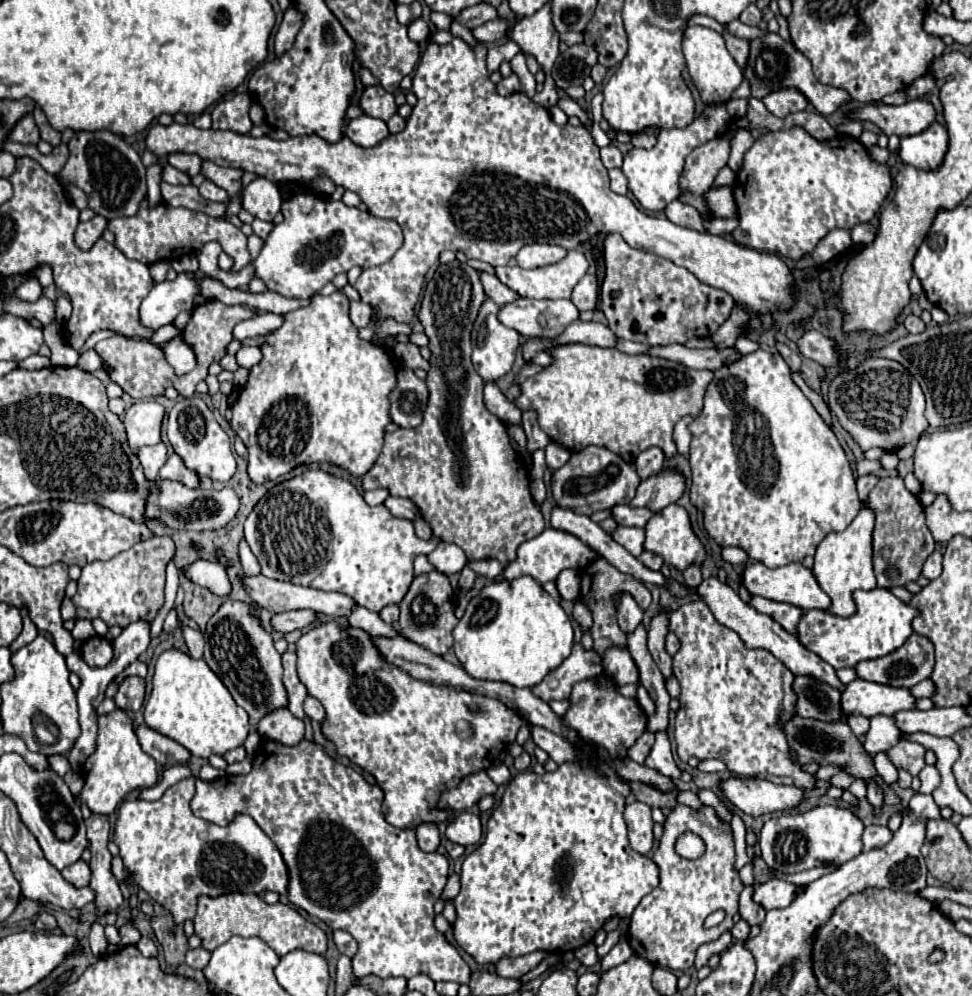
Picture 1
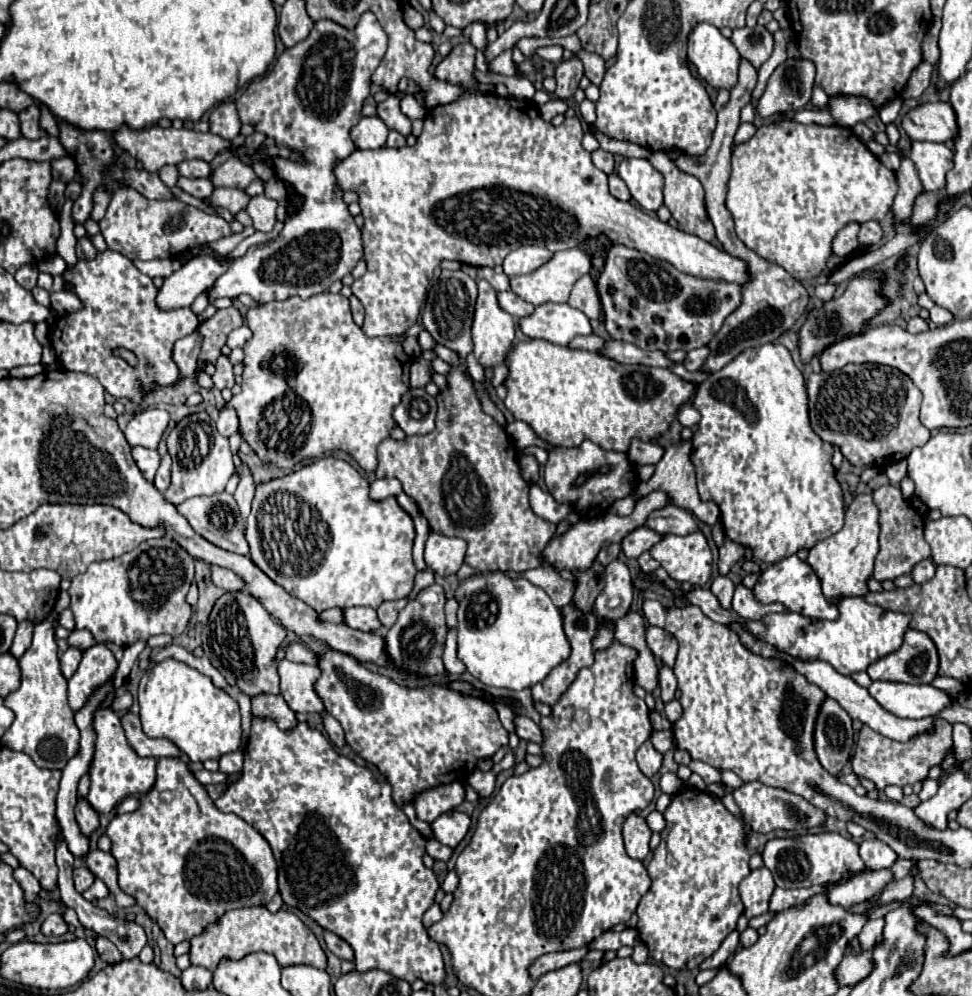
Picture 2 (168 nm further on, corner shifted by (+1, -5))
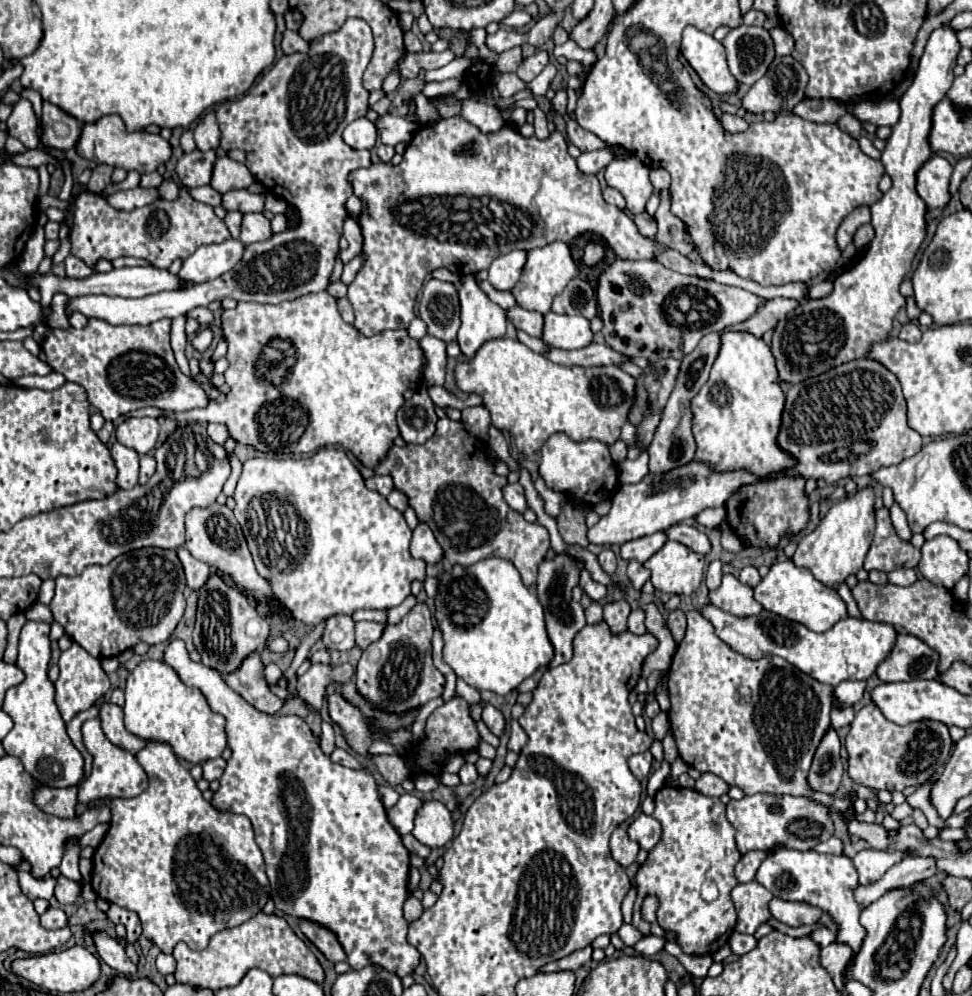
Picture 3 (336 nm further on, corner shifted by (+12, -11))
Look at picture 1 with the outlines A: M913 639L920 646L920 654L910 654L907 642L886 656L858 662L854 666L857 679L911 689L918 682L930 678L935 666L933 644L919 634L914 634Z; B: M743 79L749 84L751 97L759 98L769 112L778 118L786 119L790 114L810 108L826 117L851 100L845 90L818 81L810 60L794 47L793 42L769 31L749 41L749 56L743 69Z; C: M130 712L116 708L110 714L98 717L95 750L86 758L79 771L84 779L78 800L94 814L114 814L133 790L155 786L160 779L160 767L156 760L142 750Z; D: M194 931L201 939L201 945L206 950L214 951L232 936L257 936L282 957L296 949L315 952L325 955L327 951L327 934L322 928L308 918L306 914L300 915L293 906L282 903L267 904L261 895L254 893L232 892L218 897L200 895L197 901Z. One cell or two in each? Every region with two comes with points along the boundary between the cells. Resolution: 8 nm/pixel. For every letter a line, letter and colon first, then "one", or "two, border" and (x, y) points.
A: one
B: two, border (762, 100), (768, 93), (778, 88), (793, 87), (805, 97), (810, 107)
C: one
D: one

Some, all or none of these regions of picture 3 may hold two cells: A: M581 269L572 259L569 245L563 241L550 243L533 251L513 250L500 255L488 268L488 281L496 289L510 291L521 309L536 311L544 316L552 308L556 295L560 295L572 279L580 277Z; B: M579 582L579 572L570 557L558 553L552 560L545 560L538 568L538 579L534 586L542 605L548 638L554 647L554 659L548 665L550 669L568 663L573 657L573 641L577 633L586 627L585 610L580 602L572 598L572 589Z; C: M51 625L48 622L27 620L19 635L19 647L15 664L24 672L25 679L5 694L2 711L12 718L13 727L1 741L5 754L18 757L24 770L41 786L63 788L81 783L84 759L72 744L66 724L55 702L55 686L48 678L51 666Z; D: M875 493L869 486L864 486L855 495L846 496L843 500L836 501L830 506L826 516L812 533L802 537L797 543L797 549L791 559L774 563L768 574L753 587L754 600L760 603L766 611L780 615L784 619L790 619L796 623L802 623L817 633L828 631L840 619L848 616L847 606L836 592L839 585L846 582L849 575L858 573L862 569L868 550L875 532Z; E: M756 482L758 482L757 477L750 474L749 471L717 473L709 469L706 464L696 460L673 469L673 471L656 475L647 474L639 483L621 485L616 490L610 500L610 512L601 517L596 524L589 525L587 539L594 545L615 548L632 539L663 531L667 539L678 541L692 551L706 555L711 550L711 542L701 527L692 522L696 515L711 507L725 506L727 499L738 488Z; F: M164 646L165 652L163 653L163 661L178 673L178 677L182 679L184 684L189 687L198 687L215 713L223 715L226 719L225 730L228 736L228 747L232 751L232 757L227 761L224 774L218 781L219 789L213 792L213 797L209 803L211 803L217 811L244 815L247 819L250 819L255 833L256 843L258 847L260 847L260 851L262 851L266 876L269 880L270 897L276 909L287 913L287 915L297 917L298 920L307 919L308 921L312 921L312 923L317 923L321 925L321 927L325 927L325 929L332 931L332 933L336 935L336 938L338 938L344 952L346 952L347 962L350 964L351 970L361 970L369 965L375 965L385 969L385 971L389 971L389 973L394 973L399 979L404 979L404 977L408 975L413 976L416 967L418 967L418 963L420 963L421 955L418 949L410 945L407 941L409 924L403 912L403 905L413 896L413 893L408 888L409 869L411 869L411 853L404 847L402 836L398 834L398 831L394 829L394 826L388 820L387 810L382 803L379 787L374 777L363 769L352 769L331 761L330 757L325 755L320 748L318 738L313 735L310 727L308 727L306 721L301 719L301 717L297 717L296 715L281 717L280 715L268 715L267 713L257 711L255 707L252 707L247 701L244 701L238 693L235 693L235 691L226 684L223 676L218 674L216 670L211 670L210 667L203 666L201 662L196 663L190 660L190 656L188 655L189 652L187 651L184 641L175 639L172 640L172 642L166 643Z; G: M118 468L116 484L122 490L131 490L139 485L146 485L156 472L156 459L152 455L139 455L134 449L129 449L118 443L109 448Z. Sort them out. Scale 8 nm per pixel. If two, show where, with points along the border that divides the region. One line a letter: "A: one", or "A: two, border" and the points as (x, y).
A: two, border (527, 252), (520, 275), (510, 290)
B: one
C: one
D: two, border (791, 559), (796, 566), (805, 568), (820, 582), (835, 590)
E: two, border (691, 522), (681, 521), (663, 531)
F: one
G: two, border (140, 455), (139, 469), (139, 483)

